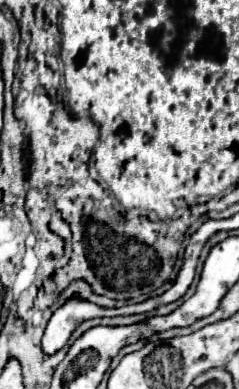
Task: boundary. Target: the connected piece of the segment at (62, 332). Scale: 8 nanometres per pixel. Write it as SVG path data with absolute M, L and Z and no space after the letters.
M72 297L48 321L46 333L42 337L42 349L46 355L54 355L68 343L70 335L82 321L88 321L94 317L116 317L116 315L132 315L132 311L122 311L122 307L120 309L102 309L94 303Z

